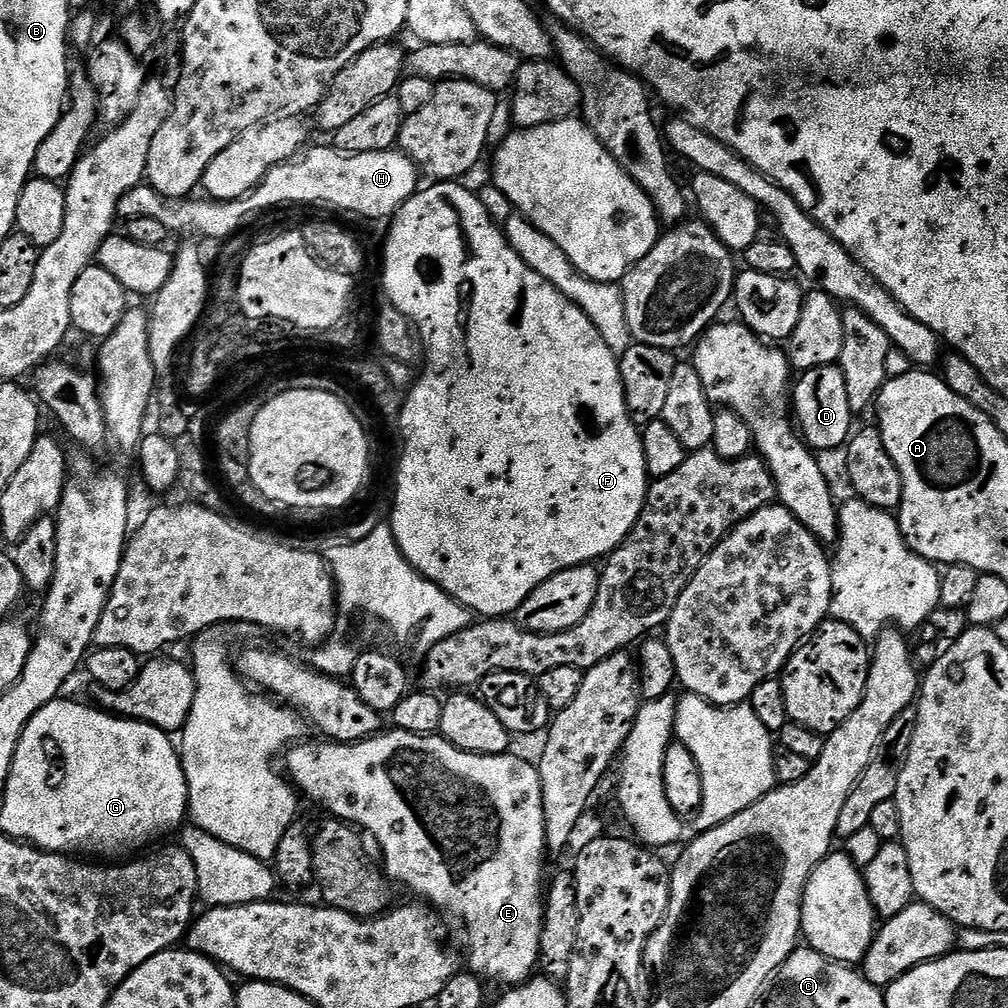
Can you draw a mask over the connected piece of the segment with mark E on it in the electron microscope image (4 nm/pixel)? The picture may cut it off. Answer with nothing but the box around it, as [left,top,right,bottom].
[286,730,546,986]

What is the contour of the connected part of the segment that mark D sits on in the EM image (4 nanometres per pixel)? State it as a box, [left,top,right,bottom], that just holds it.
[790,364,854,454]

